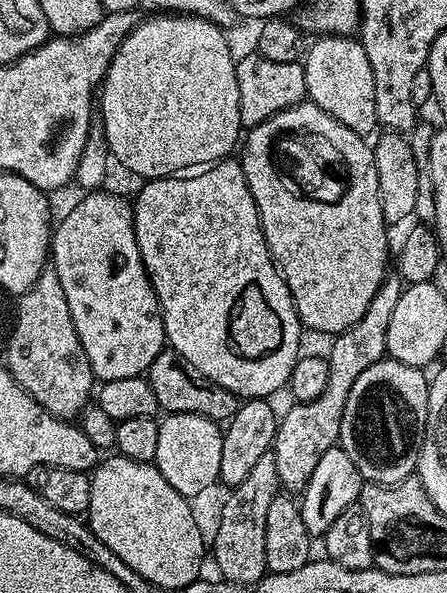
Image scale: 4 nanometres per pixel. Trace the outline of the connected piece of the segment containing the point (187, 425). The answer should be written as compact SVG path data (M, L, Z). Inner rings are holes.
M197 414L164 415L158 421L157 450L153 461L159 473L177 490L177 494L192 498L219 480L224 429L216 421Z

